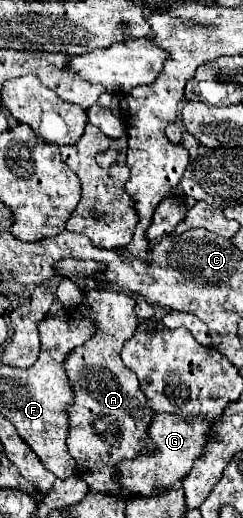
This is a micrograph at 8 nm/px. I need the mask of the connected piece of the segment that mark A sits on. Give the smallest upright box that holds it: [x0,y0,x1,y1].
[64,289,154,495]

